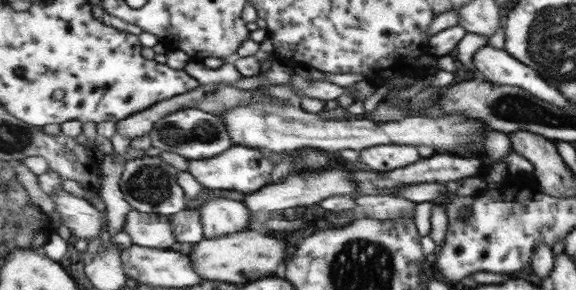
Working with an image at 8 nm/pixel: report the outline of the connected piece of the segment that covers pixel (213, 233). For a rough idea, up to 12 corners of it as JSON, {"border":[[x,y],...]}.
{"border":[[213,197],[200,207],[206,238],[249,230],[244,202]]}

